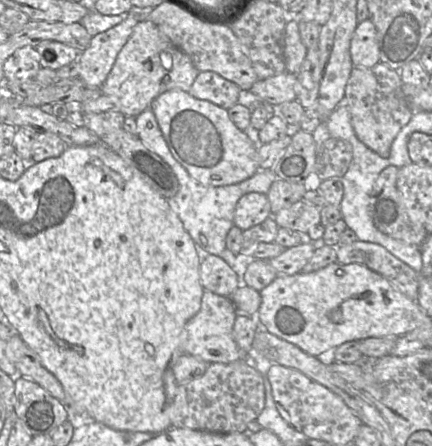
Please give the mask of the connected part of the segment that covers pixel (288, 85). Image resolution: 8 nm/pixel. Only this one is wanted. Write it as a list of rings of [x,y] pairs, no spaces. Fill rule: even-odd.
[[[285,71],[270,78],[259,79],[249,94],[266,100],[276,108],[285,102],[296,100],[295,83],[296,76]]]

